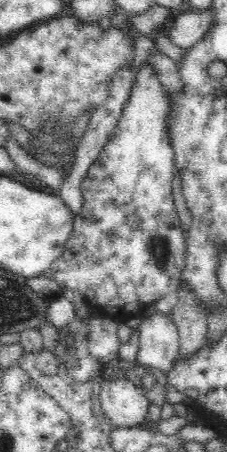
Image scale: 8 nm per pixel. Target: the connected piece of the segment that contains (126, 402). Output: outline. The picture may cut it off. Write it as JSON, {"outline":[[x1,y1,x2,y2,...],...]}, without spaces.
{"outline":[[128,378,103,379,99,404,113,428,138,427,147,421,151,404]]}

